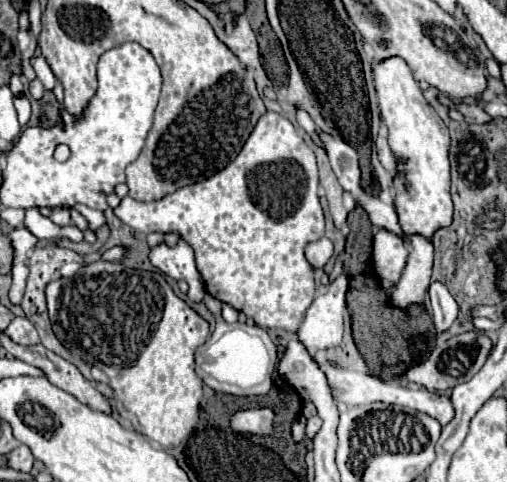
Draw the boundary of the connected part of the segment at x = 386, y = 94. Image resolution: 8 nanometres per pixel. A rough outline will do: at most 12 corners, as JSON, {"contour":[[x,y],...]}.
{"contour":[[403,58],[373,64],[405,234],[451,224],[449,130]]}

